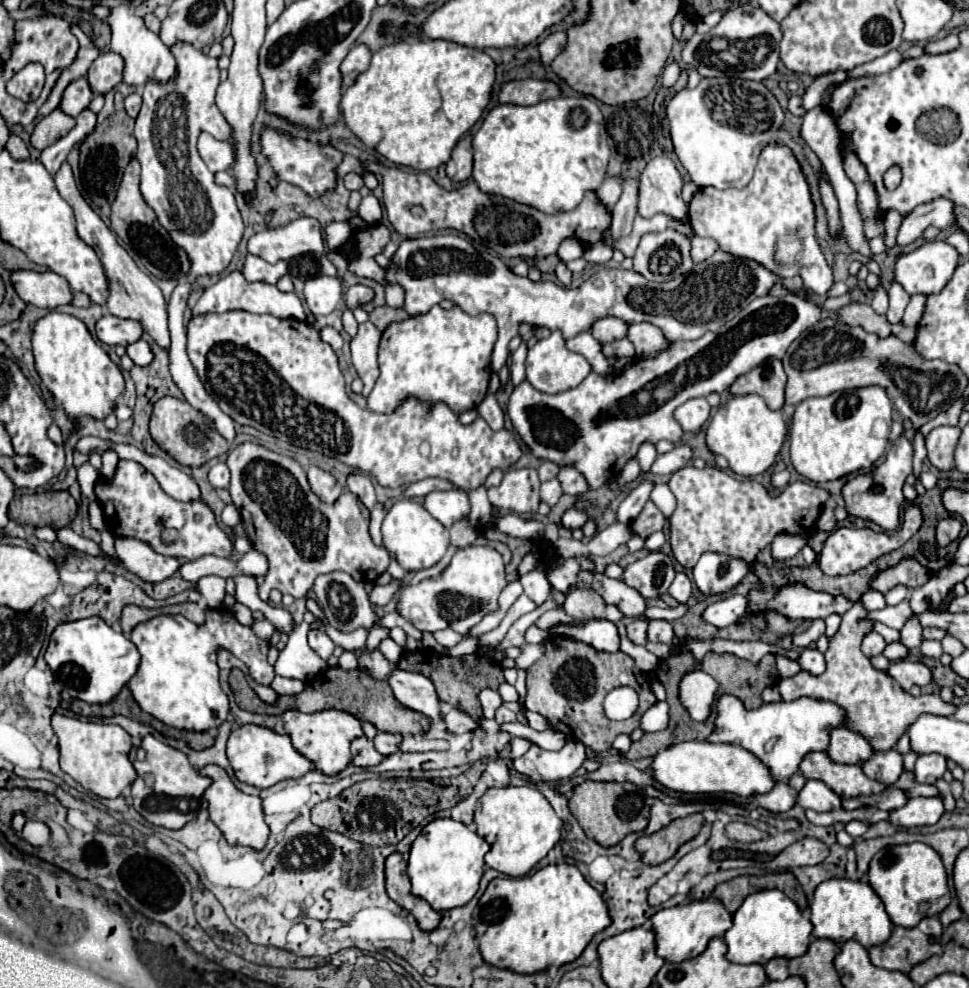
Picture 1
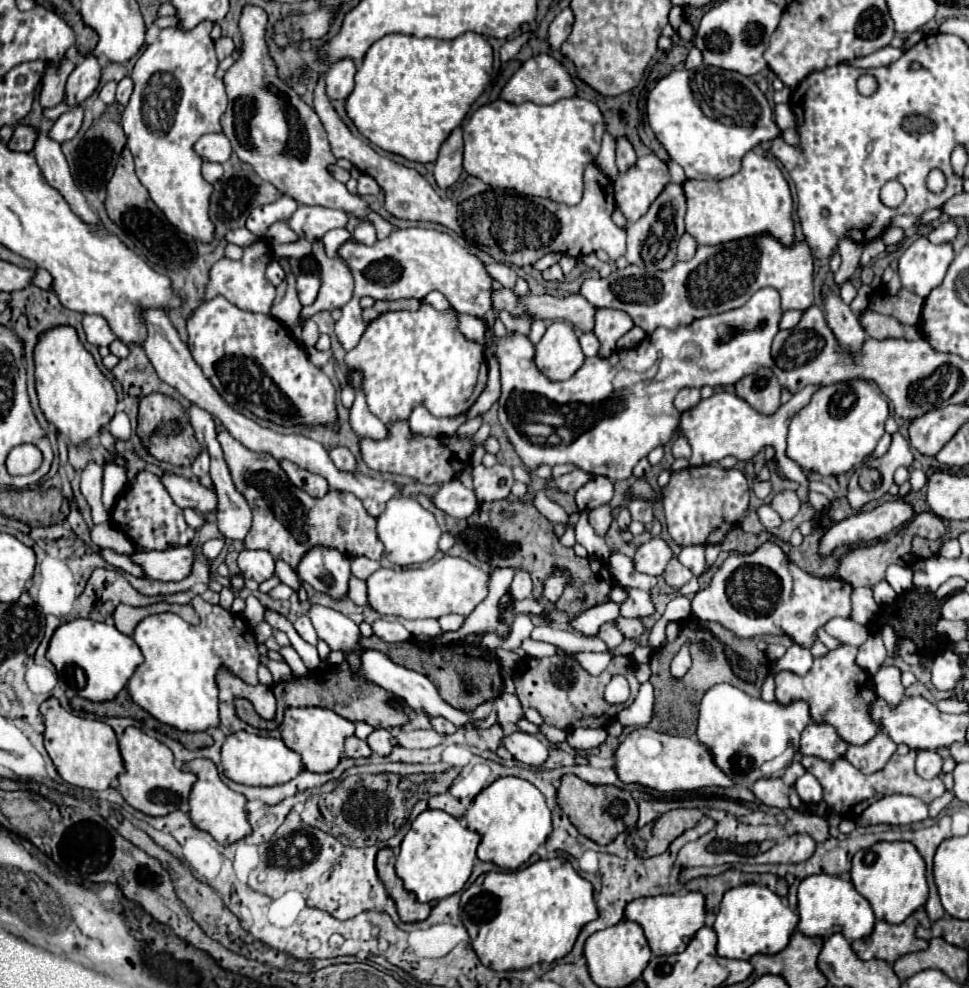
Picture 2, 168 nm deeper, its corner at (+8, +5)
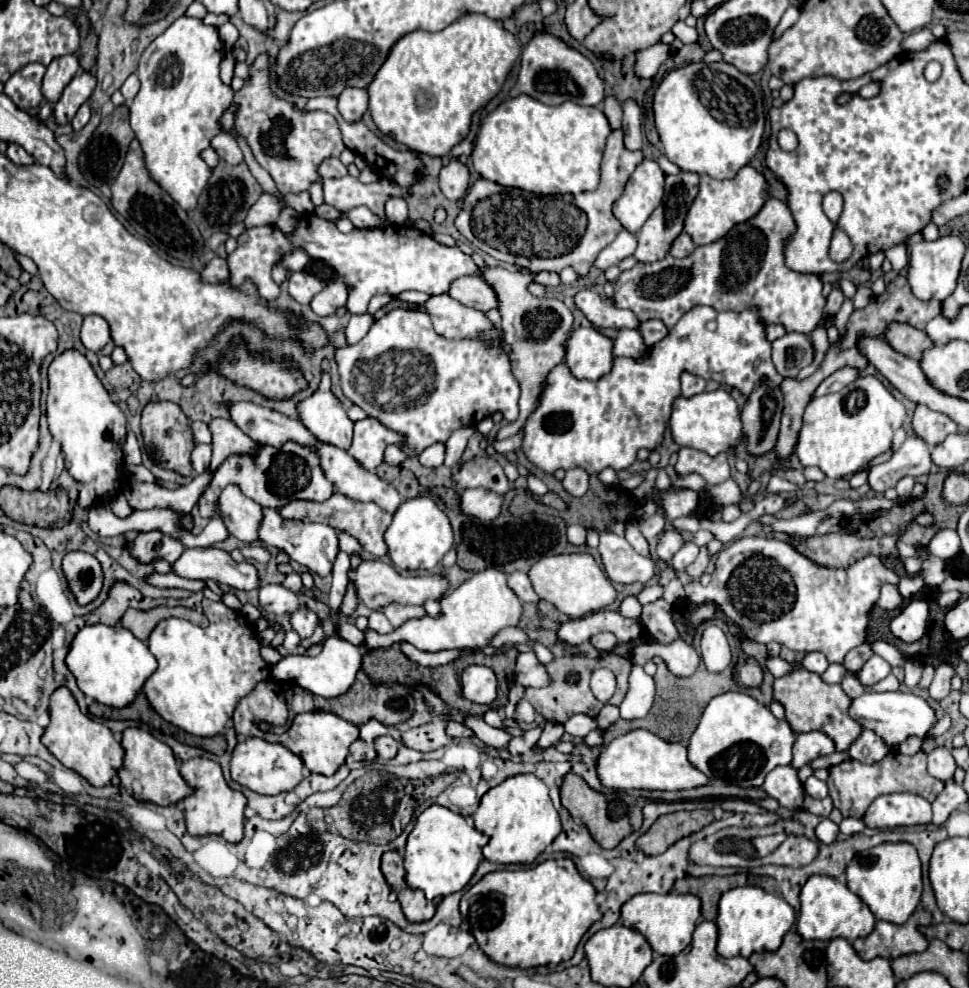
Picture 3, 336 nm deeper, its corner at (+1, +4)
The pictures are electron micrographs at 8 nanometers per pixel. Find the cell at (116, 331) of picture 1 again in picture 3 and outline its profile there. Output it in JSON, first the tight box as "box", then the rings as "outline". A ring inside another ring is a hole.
{"box":[82,315,110,353],"outline":[[[86,315],[82,323],[82,343],[86,349],[98,353],[110,341],[108,323],[100,315]]]}

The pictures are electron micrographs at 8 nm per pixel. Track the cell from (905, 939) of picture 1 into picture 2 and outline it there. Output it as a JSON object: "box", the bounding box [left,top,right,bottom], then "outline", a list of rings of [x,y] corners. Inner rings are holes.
{"box":[852,908,931,964],"outline":[[[923,908],[915,911],[901,924],[877,922],[873,934],[869,938],[854,941],[852,948],[861,960],[879,958],[893,964],[897,958],[925,950],[929,946],[927,940],[919,940],[915,936],[918,926],[931,927],[931,921]]]}

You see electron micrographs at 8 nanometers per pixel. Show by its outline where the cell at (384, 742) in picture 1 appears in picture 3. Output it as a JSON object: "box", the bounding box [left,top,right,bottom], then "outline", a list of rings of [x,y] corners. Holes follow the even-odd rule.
{"box":[374,737,402,759],"outline":[[[378,737],[376,741],[374,741],[374,749],[376,749],[376,753],[378,753],[378,757],[382,757],[382,759],[392,759],[392,757],[396,757],[396,753],[398,753],[398,747],[400,747],[402,743],[400,741],[396,741],[394,737]]]}

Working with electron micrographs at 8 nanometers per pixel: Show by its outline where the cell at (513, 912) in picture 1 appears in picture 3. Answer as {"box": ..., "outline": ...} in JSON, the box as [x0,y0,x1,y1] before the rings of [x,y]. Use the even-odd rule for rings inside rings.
{"box":[460,857,602,969],"outline":[[[564,857],[530,869],[484,875],[462,895],[460,913],[494,963],[528,969],[568,961],[574,955],[582,935],[602,915],[594,895],[594,885],[578,873],[572,859]]]}

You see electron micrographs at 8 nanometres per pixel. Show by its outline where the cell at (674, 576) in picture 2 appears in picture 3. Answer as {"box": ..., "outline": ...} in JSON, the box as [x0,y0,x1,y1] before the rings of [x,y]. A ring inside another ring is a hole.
{"box":[686,547,710,579],"outline":[[[700,547],[700,555],[698,559],[686,569],[686,573],[692,577],[692,579],[700,579],[700,575],[706,571],[708,567],[708,561],[710,561],[710,555],[708,555],[708,549],[706,547]]]}

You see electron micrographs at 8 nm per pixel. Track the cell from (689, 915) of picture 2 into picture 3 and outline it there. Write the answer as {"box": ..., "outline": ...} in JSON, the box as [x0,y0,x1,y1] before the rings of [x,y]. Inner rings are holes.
{"box":[622,893,700,955],"outline":[[[640,893],[622,905],[622,923],[630,929],[640,931],[658,955],[678,955],[692,941],[692,931],[700,919],[700,899],[696,895],[676,893]]]}

